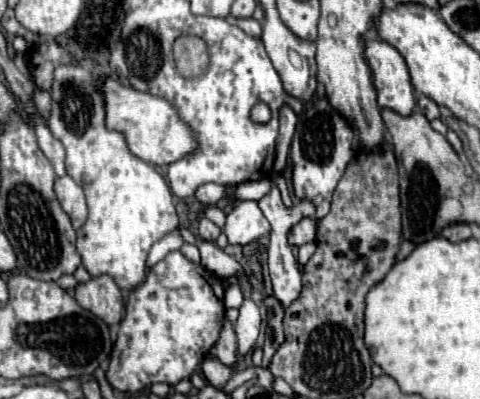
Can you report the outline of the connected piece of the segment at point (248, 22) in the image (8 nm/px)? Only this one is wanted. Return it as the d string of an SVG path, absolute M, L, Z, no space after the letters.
M228 16L228 20L230 20L230 24L238 24L246 34L250 34L250 36L254 36L254 38L260 38L260 36L262 36L262 24L260 24L258 20L254 20L254 18L236 20L236 18Z

